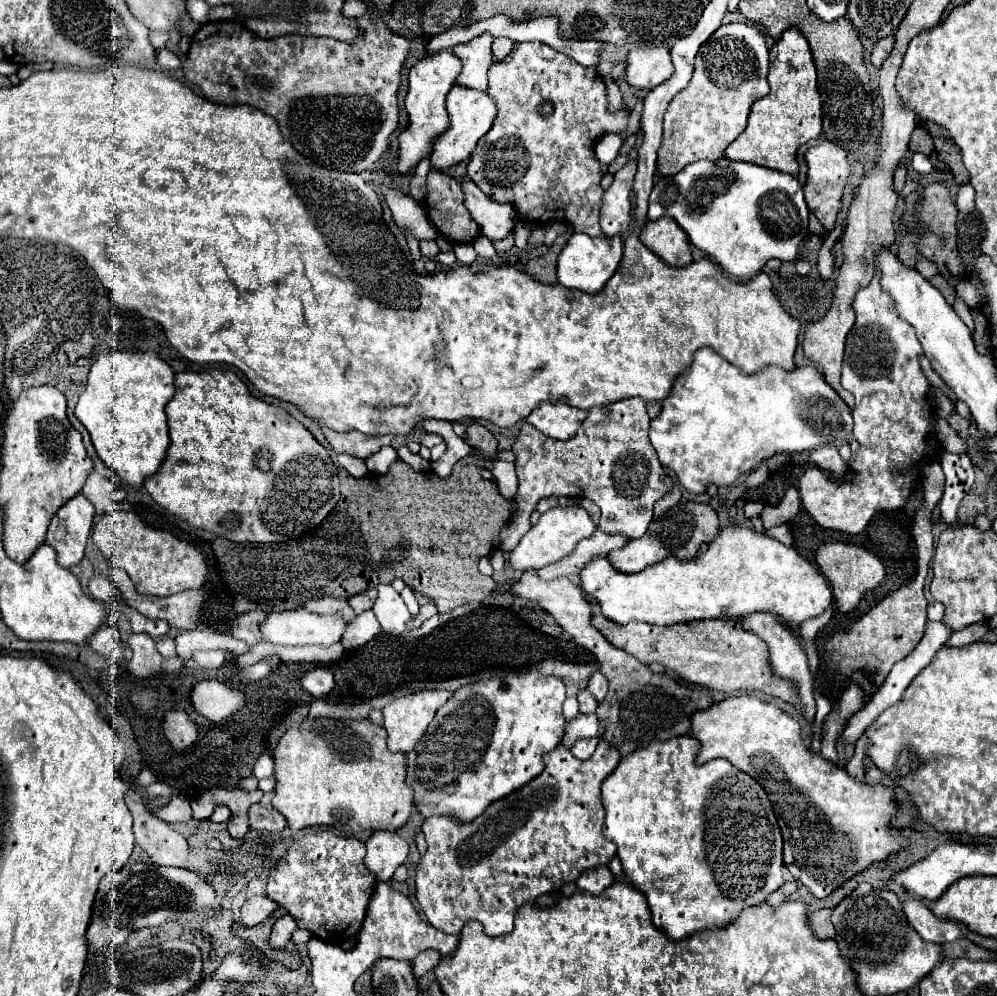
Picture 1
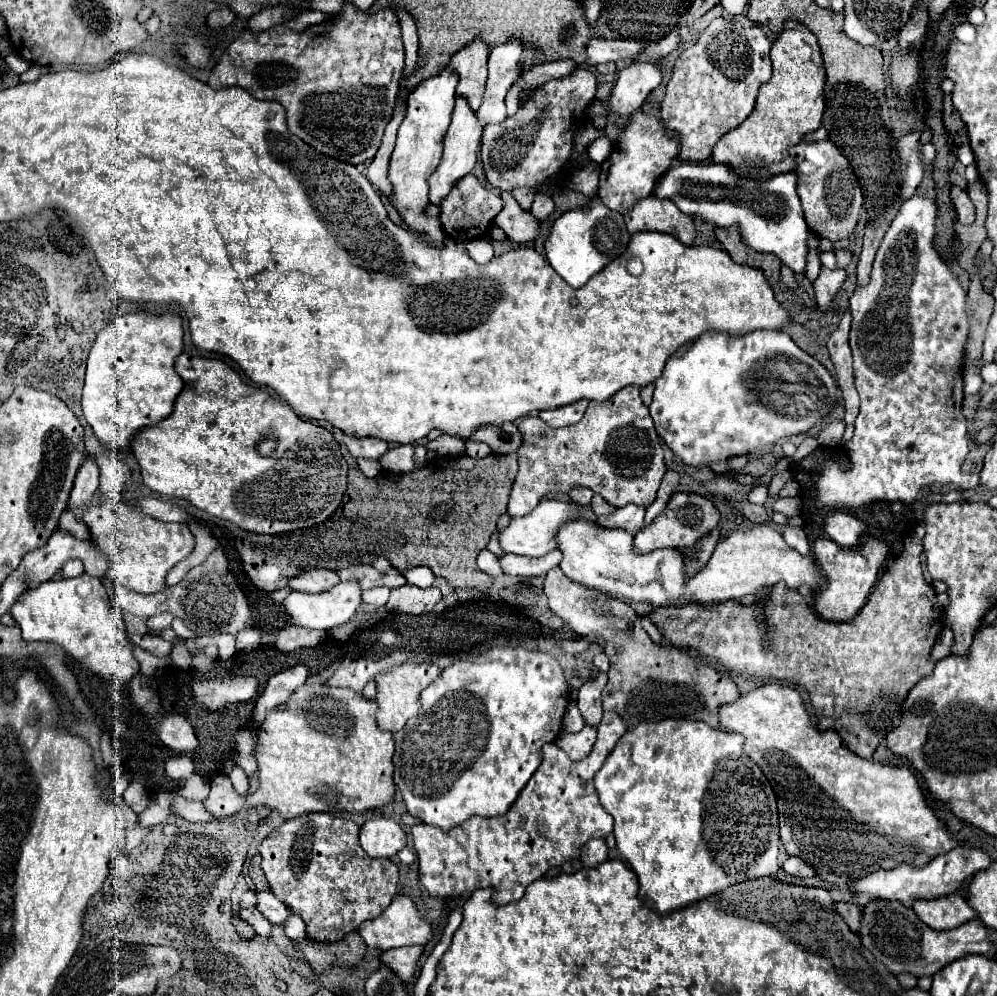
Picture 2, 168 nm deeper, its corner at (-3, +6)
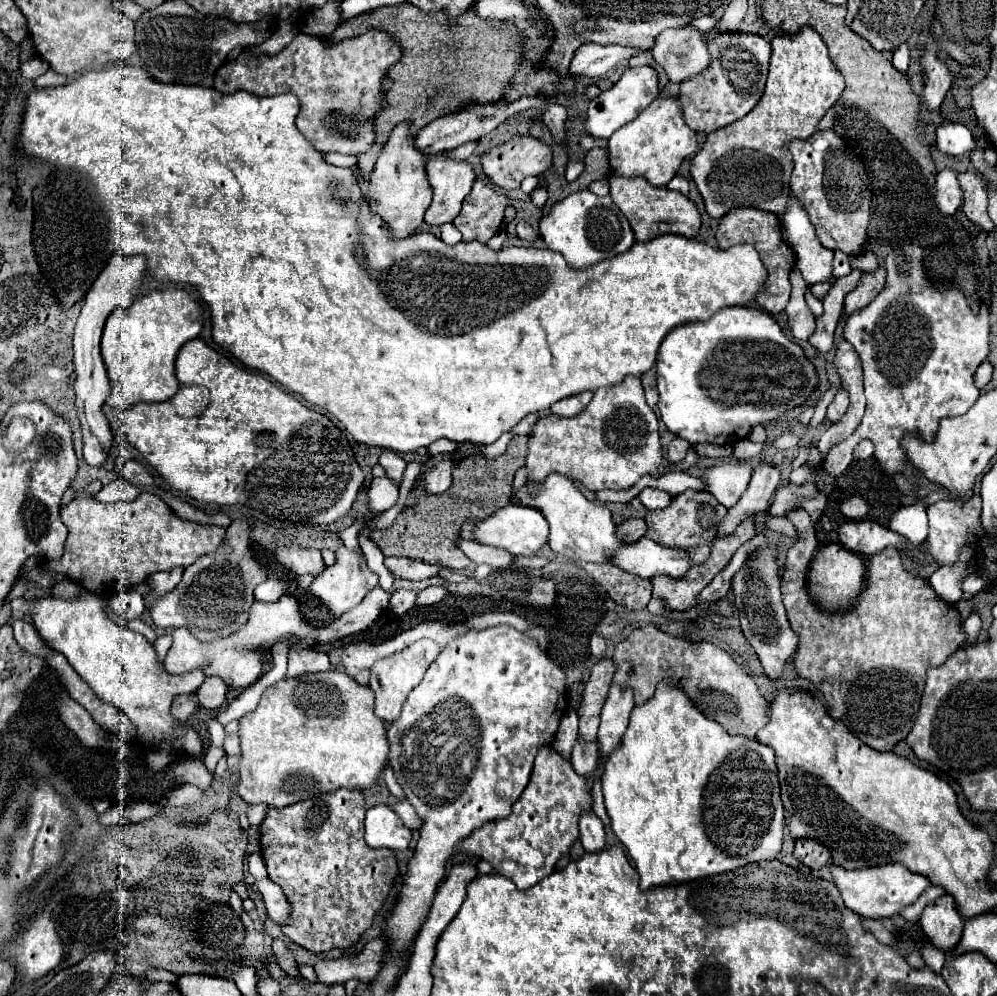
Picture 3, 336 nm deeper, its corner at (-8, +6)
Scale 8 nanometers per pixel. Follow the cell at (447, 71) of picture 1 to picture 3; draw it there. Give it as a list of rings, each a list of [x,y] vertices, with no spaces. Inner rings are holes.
[[[397,126],[395,134],[389,136],[389,142],[385,144],[371,172],[371,186],[367,188],[365,198],[371,210],[377,212],[381,218],[385,218],[395,238],[413,234],[415,228],[423,222],[425,210],[433,200],[433,190],[425,174],[425,154],[415,148],[415,136],[411,136],[409,130],[403,128],[403,132],[399,132]]]

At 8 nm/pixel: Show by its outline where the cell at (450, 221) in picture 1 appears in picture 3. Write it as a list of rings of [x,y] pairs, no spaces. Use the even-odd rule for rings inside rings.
[[[475,180],[471,192],[463,202],[463,210],[453,220],[463,240],[487,242],[499,232],[503,222],[503,212],[507,206],[507,196],[489,188],[483,180]]]

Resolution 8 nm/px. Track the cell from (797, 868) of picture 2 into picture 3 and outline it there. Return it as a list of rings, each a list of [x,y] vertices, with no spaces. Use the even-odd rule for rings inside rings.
[[[797,840],[793,856],[799,862],[803,862],[805,866],[809,866],[811,870],[819,870],[819,868],[827,866],[827,862],[831,860],[829,850],[815,840]]]

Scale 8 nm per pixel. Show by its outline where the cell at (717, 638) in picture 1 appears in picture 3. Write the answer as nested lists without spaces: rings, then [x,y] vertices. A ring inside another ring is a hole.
[[[793,508],[787,518],[797,530],[795,544],[787,550],[785,572],[781,578],[783,604],[787,608],[787,618],[791,622],[793,632],[799,636],[797,652],[795,652],[795,670],[801,678],[811,680],[827,700],[827,708],[831,718],[841,720],[863,744],[871,746],[879,752],[889,752],[893,746],[907,738],[911,732],[917,712],[919,700],[925,688],[927,668],[941,666],[951,654],[957,652],[965,634],[961,632],[959,614],[953,604],[943,602],[931,584],[921,576],[913,578],[903,564],[903,558],[897,548],[885,548],[879,554],[871,556],[867,562],[867,580],[865,588],[853,610],[845,614],[829,614],[819,610],[807,592],[807,572],[809,562],[817,552],[817,538],[811,516],[803,508]]]

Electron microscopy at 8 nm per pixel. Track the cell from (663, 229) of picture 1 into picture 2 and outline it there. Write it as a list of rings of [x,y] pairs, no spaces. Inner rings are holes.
[[[648,196],[646,200],[638,200],[632,206],[632,210],[628,210],[624,214],[624,218],[626,218],[626,226],[628,226],[630,234],[634,234],[634,232],[664,232],[664,234],[678,238],[682,244],[688,244],[688,246],[694,240],[692,216],[684,214],[676,204],[672,204],[672,200],[658,200],[656,196]]]

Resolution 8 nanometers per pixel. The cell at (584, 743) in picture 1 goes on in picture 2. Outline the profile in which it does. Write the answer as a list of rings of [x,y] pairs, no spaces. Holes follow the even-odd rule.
[[[584,726],[580,732],[560,734],[556,740],[556,746],[560,746],[572,760],[582,760],[590,754],[594,742],[596,742],[596,728]]]

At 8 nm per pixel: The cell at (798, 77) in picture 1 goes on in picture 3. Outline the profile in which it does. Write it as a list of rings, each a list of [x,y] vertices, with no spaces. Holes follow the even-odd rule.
[[[803,26],[797,34],[783,34],[771,40],[773,56],[769,64],[767,86],[759,104],[741,120],[717,130],[707,136],[705,146],[697,152],[691,162],[691,176],[705,200],[705,208],[713,218],[721,218],[725,212],[741,206],[751,206],[767,212],[783,212],[785,210],[785,194],[789,194],[789,178],[793,172],[793,160],[789,154],[789,142],[793,138],[809,138],[817,130],[817,122],[825,116],[825,112],[839,100],[845,82],[831,58],[827,56],[827,46],[821,36]]]

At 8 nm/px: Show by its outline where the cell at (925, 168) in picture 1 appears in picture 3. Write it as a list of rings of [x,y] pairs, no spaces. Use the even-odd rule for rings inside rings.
[[[939,124],[937,126],[937,148],[943,154],[963,156],[977,150],[977,138],[963,124]]]

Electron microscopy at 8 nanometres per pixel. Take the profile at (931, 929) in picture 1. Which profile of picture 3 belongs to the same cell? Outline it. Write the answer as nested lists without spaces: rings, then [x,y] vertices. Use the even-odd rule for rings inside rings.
[[[949,894],[939,896],[931,904],[927,904],[919,922],[929,940],[943,952],[951,950],[959,942],[965,924],[957,910],[955,898]]]

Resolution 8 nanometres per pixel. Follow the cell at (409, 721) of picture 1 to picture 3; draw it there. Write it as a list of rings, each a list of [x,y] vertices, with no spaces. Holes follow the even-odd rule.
[[[419,640],[419,642],[411,644],[409,648],[393,654],[393,656],[387,656],[387,658],[373,664],[373,668],[371,668],[371,684],[369,686],[375,692],[375,714],[381,720],[393,722],[393,720],[399,718],[405,698],[423,680],[425,670],[431,666],[431,662],[435,662],[439,652],[441,652],[441,648],[433,640]]]

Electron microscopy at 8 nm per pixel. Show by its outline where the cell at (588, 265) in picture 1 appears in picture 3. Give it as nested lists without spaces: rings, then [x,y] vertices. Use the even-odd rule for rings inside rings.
[[[589,190],[575,192],[557,202],[549,216],[541,220],[539,232],[547,248],[561,252],[573,270],[585,270],[587,266],[593,266],[601,260],[623,254],[635,242],[635,234],[627,218],[613,204],[611,196],[595,196]]]

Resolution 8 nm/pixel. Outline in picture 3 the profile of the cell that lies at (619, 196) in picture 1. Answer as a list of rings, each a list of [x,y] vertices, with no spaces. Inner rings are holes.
[[[657,98],[633,122],[621,126],[609,140],[611,176],[645,178],[651,186],[665,186],[681,162],[697,150],[697,134],[685,124],[675,98]]]

